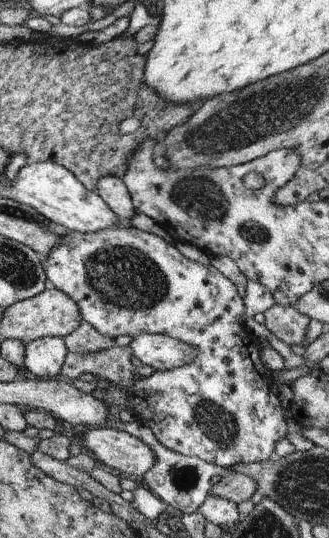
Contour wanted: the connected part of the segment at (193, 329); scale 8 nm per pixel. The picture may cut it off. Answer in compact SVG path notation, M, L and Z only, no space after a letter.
M112 227L96 231L95 233L84 233L78 231L69 231L62 238L62 242L50 249L48 256L42 258L44 261L45 273L49 285L59 291L64 292L77 305L81 314L81 318L87 320L100 334L107 337L117 337L120 335L148 335L152 333L162 333L185 343L191 344L199 353L197 357L177 369L169 371L155 371L149 377L142 378L139 381L134 380L130 387L117 387L110 385L108 394L102 397L92 391L92 396L99 398L108 408L112 403L115 403L122 410L133 409L134 415L138 422L147 426L154 436L170 450L179 452L180 454L189 457L198 457L205 460L207 463L212 463L216 466L224 466L226 468L242 466L245 467L248 463L265 463L275 457L274 446L278 440L287 436L287 422L283 415L283 408L280 405L280 395L274 393L275 382L273 380L272 371L262 362L259 349L258 338L249 333L245 327L243 315L245 314L245 302L238 292L238 285L230 281L224 274L220 273L215 267L207 267L186 258L173 244L166 243L162 237L141 231L134 227L129 229L121 229L120 227Z

